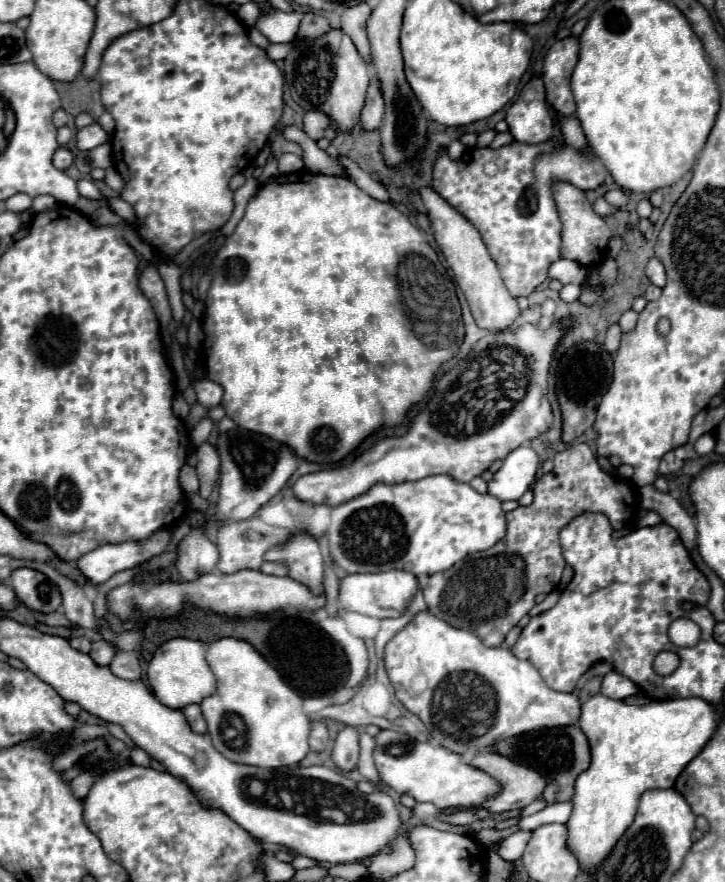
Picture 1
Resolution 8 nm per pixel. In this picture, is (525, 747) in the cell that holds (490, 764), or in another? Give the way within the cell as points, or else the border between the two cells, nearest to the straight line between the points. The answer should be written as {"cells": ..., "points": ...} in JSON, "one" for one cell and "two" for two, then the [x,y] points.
{"cells":"two","points":[[491,750],[495,751],[496,755],[504,756],[504,759],[511,759],[512,763],[520,764],[520,767],[525,765],[529,768]]}

